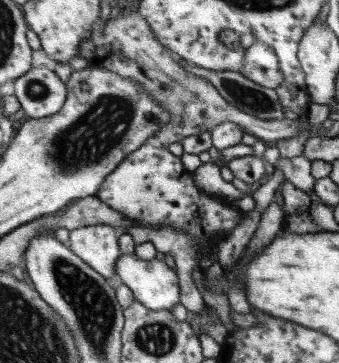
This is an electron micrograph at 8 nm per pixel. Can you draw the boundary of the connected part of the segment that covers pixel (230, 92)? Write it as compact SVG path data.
M180 59L184 70L202 80L208 80L218 88L218 92L236 108L252 113L262 120L286 119L286 109L276 89L266 88L240 71L214 71L202 68L189 60Z

